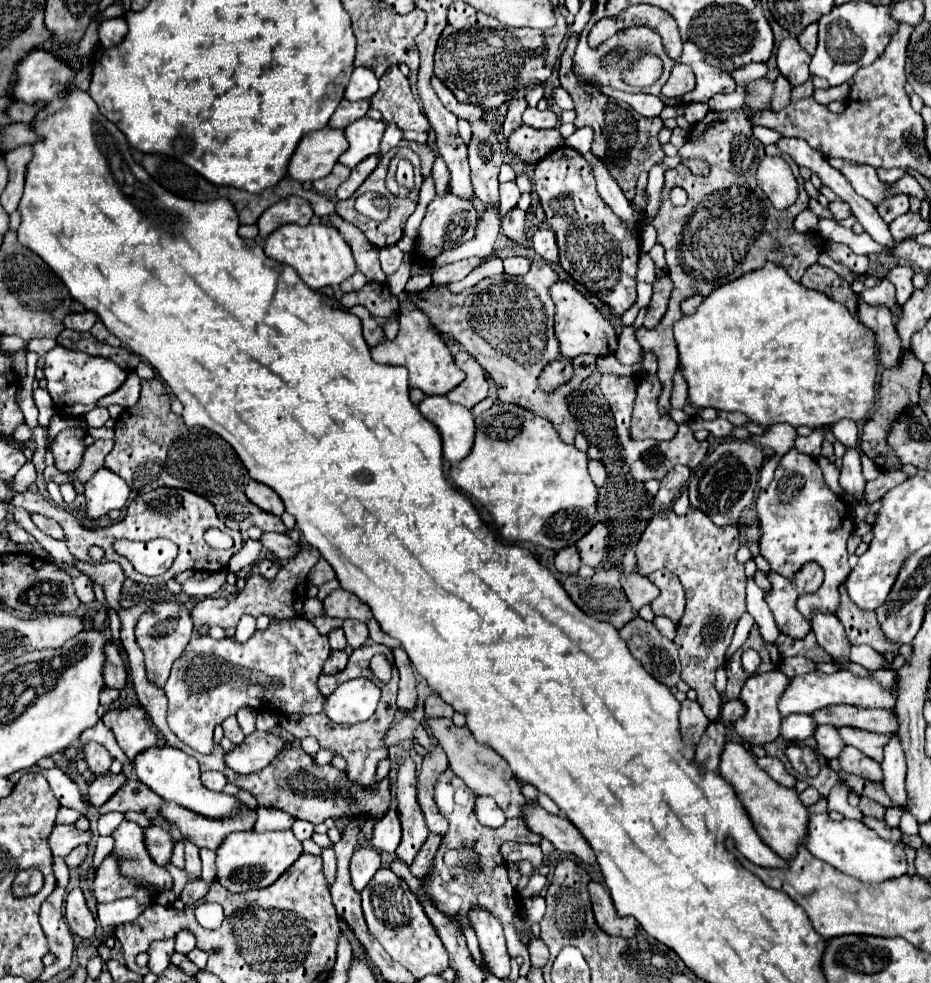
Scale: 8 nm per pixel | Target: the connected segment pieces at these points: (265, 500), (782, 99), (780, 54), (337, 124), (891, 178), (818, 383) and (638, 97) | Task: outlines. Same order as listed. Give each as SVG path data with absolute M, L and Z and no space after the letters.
M249 480L247 488L245 488L245 494L251 502L255 502L261 510L269 512L269 514L275 514L275 516L281 516L285 512L283 508L283 502L281 498L265 484L261 482L255 482L255 480Z
M779 74L777 80L775 80L775 96L773 96L773 100L771 100L773 112L783 110L783 108L791 102L791 90L793 90L793 86Z
M785 38L777 48L777 68L793 84L801 86L809 78L811 56L797 44L797 38Z
M341 100L341 104L337 106L335 114L329 120L329 126L331 128L347 128L351 122L363 118L369 108L371 108L371 102L369 100L359 100L359 102Z
M877 168L877 174L879 174L879 180L887 186L891 186L893 182L897 182L899 178L905 176L904 170L883 170L883 168Z
M767 262L765 268L743 274L741 278L725 284L723 288L715 288L703 304L697 308L693 316L683 316L675 328L675 340L679 348L679 362L683 366L683 376L689 384L689 402L693 402L697 408L715 408L715 410L727 410L727 412L745 412L745 416L761 426L773 426L779 422L787 422L791 426L809 426L809 428L823 428L823 426L833 426L835 422L849 418L853 422L865 420L865 416L871 412L875 404L875 382L877 382L877 358L875 358L875 332L871 328L863 326L843 304L831 300L827 294L819 290L809 290L803 284L791 280L787 270L783 270L777 264Z
M599 86L599 90L601 90L605 96L611 96L611 98L617 98L617 100L627 102L635 112L639 112L639 114L643 114L643 116L659 116L661 110L663 110L663 102L661 102L657 96L647 94L647 92L629 94L629 92L621 92L621 90L609 88L609 86Z

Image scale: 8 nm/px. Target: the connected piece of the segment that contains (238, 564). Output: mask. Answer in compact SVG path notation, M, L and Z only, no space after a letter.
M255 540L247 542L247 546L229 562L229 570L231 570L231 572L239 572L243 566L253 564L253 562L257 560L259 552L261 552L261 544L259 544L259 542L255 542Z

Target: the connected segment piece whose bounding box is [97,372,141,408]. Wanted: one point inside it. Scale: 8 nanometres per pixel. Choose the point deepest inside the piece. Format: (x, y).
(127, 396)

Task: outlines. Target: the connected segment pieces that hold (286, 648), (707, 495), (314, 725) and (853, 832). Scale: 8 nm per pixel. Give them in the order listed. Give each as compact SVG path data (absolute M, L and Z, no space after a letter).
M307 618L271 622L265 632L255 632L245 644L237 644L233 638L213 640L195 634L183 656L173 664L165 684L165 694L169 698L169 728L193 750L211 754L211 748L215 746L215 726L243 706L271 710L275 714L327 712L327 700L323 700L317 680L323 674L329 652L327 636L319 634Z
M733 440L723 442L715 448L715 452L707 454L705 460L693 470L689 478L689 500L691 506L699 508L717 526L737 524L741 512L755 500L757 496L757 482L759 482L759 470L763 466L763 450L747 440Z
M393 668L393 678L391 682L387 684L377 684L379 690L381 690L381 702L379 702L379 710L373 714L371 720L363 722L363 724L353 724L353 726L347 726L347 724L335 724L331 722L325 714L319 714L319 716L283 716L279 720L279 726L283 730L287 730L289 734L293 734L295 738L307 738L307 736L315 736L321 744L321 748L329 748L329 750L335 750L339 756L343 756L347 760L347 776L353 780L353 782L359 782L363 784L365 788L371 788L375 784L375 768L377 768L377 762L387 758L387 746L385 746L385 736L387 736L387 730L395 718L395 712L397 712L397 706L395 706L395 698L397 698L397 670Z
M811 814L809 834L807 834L807 850L819 860L835 866L837 870L859 878L867 884L879 884L883 880L891 880L907 874L907 856L903 842L889 842L879 838L873 830L859 820L843 818L841 822L831 820L827 814Z

